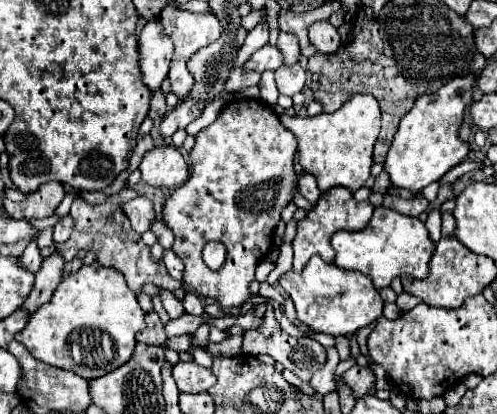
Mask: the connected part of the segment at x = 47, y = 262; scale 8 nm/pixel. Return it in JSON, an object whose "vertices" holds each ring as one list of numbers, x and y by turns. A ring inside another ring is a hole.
{"vertices":[[58,251,50,253,42,261,42,267,34,279,34,289,30,291,26,303,22,305,26,311,34,313,40,305,44,305,52,297,54,289,62,281,62,269,64,269,64,259,62,259,62,255,58,255]]}

